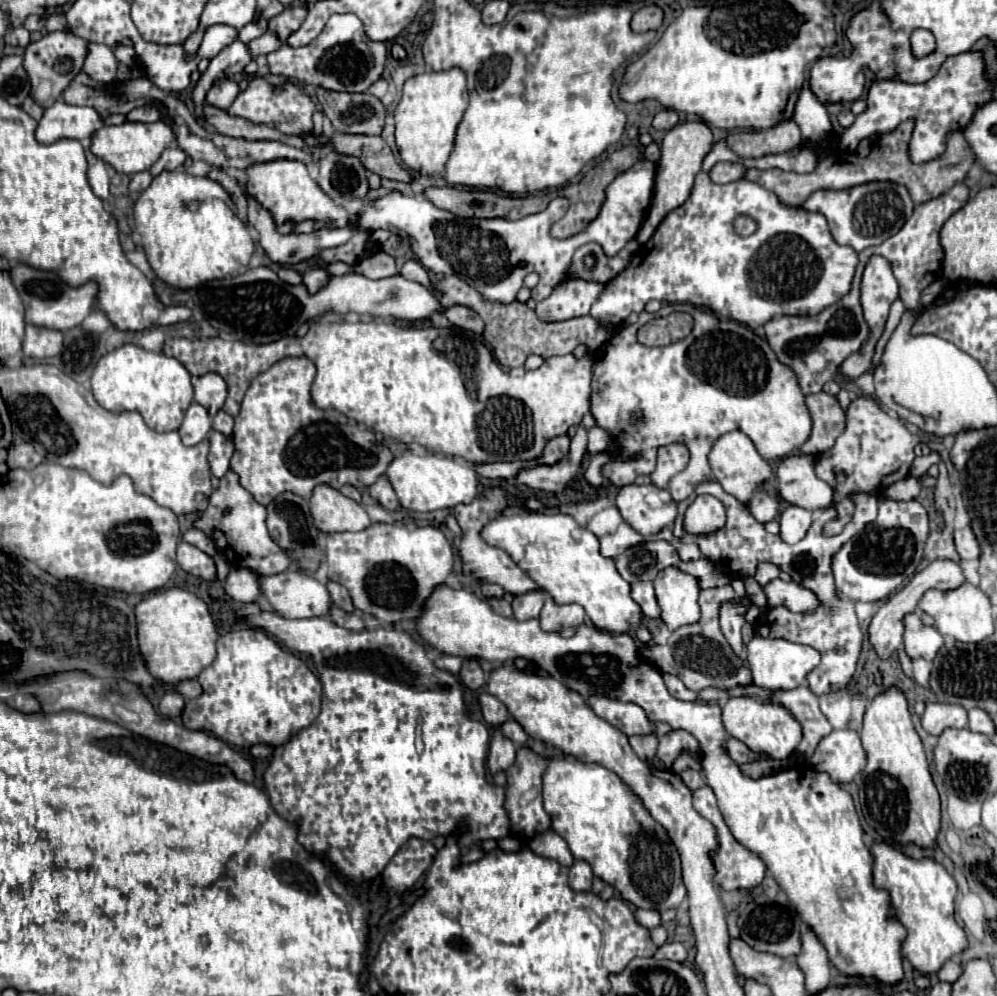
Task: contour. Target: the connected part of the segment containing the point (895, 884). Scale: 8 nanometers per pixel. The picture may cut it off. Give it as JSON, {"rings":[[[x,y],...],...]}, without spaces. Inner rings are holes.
{"rings":[[[886,843],[874,845],[872,855],[874,855],[874,885],[890,893],[896,917],[908,929],[908,937],[902,945],[904,957],[922,975],[938,973],[940,967],[952,955],[960,955],[968,947],[966,933],[956,923],[954,917],[956,881],[934,859],[914,861]]]}

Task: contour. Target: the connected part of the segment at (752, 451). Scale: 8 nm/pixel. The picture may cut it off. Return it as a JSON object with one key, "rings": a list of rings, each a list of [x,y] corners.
{"rings":[[[730,431],[730,433],[722,435],[714,443],[714,447],[708,455],[708,461],[710,461],[710,467],[712,467],[714,479],[722,485],[722,489],[726,493],[734,495],[740,503],[748,503],[752,499],[752,495],[772,477],[770,463],[760,457],[754,443],[742,431]]]}

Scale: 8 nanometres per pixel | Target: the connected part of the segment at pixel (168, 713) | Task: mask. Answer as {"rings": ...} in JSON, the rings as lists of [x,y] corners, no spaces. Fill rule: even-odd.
{"rings":[[[166,693],[158,703],[158,711],[168,719],[178,719],[182,707],[184,707],[184,699],[180,693]]]}

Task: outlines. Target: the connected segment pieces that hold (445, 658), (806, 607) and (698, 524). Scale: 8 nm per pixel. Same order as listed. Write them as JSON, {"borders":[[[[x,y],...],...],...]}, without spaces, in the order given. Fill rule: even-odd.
{"borders":[[[[442,655],[442,657],[436,661],[436,665],[438,665],[440,669],[448,669],[448,671],[452,671],[454,675],[458,675],[458,673],[460,673],[460,667],[462,667],[462,659],[460,659],[460,657],[454,657],[454,655]]],[[[774,579],[772,583],[768,583],[764,587],[764,591],[768,595],[770,607],[784,605],[796,613],[812,613],[820,605],[820,599],[816,597],[816,593],[812,593],[810,589],[806,589],[794,581],[784,583],[782,579]]],[[[698,497],[694,501],[686,515],[684,515],[684,531],[692,531],[692,535],[708,535],[718,529],[724,529],[726,521],[726,509],[722,501],[716,497]],[[712,527],[712,529],[710,529]]]]}

